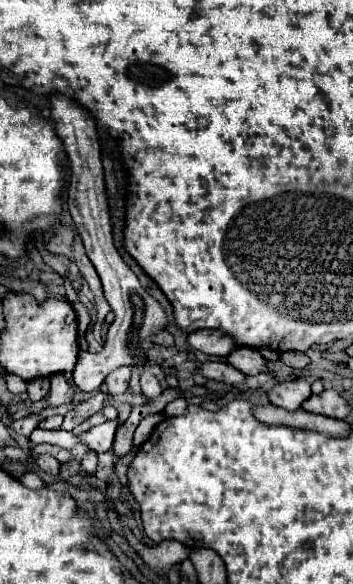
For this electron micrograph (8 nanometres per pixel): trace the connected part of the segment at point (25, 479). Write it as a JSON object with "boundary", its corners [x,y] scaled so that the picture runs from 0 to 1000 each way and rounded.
{"boundary":[[[76,808],[54,818],[54,824],[74,834],[85,837],[119,837],[130,834],[133,829],[116,822],[102,812],[91,808]]]}

